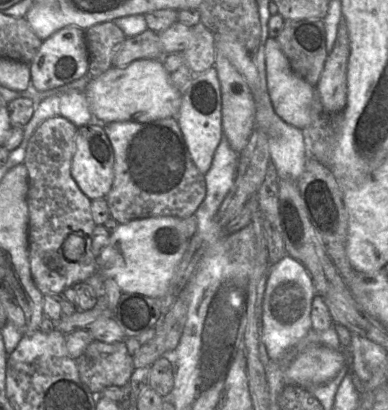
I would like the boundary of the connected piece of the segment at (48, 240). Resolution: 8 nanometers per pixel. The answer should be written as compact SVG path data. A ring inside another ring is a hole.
M61 116L41 122L29 138L23 164L28 174L28 252L31 275L42 295L59 294L75 284L85 282L97 271L97 257L92 251L93 231L96 226L91 214L91 200L79 189L71 176L71 161L77 127ZM69 234L85 240L85 254L78 261L69 261L63 255L63 242Z

